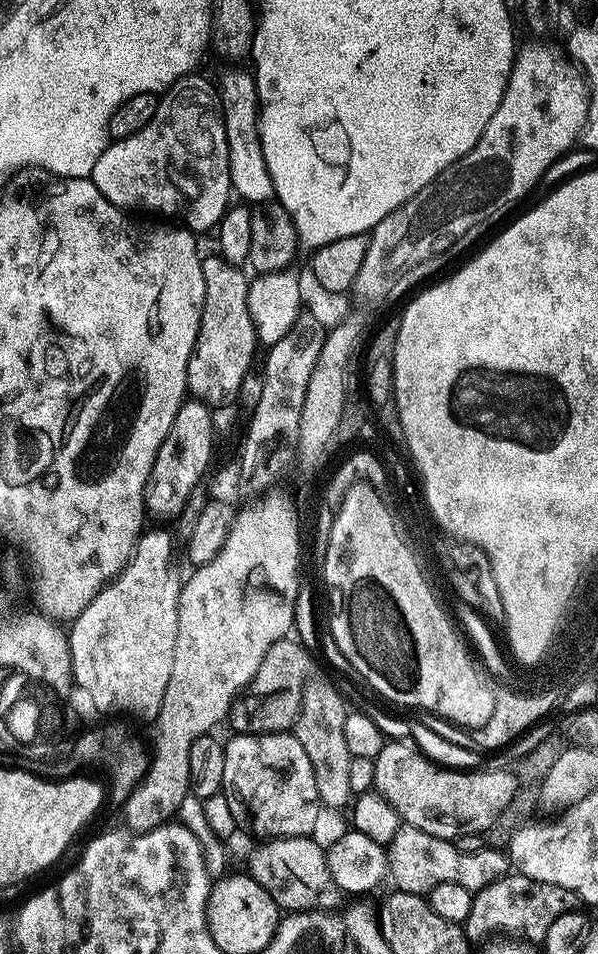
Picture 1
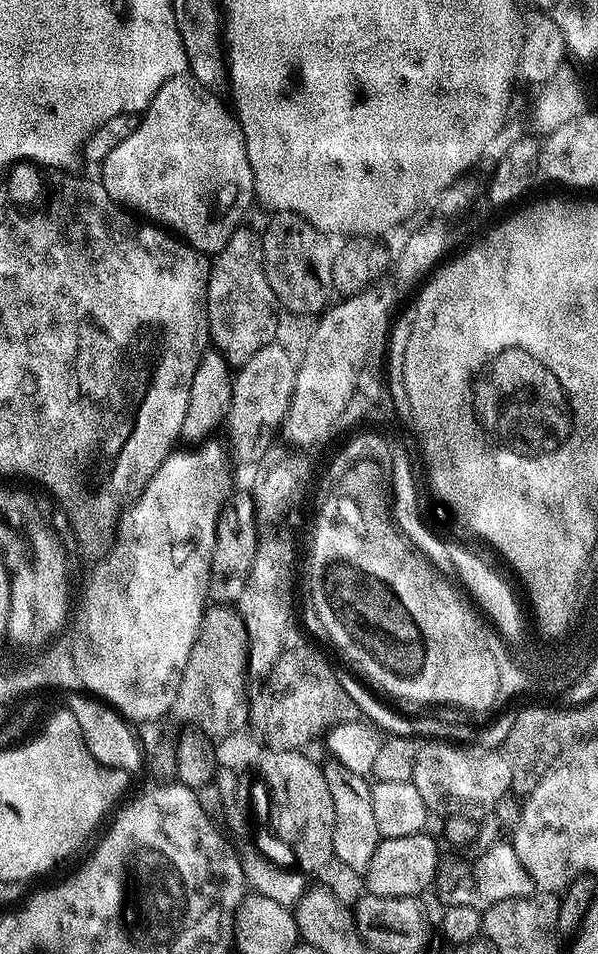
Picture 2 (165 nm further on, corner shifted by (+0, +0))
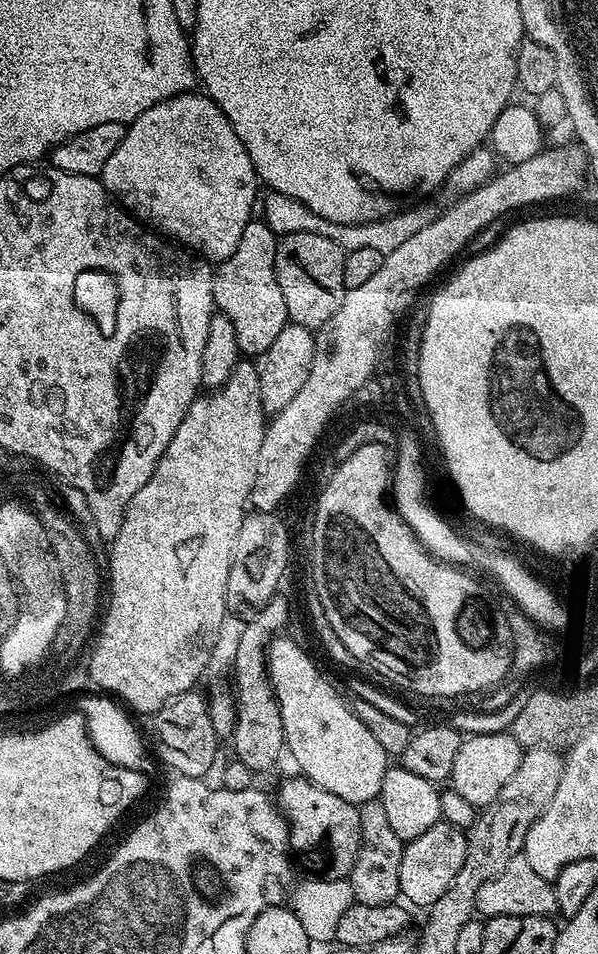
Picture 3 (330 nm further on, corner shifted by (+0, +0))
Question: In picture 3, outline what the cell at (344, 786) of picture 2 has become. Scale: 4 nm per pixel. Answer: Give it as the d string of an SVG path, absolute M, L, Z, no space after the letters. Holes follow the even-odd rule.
M379 799L367 800L359 805L360 810L360 848L356 861L347 879L354 890L354 901L362 906L386 906L397 903L400 896L398 870L402 870L402 854L405 841L394 834L386 810L382 810Z

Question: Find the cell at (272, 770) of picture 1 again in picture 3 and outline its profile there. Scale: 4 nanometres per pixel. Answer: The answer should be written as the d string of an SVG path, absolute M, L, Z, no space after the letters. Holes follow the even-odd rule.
M296 774L293 780L280 784L278 804L289 825L288 846L293 853L312 852L321 848L328 855L323 875L329 880L343 880L352 872L356 852L360 848L360 810L357 805L322 790L313 780L303 774Z

